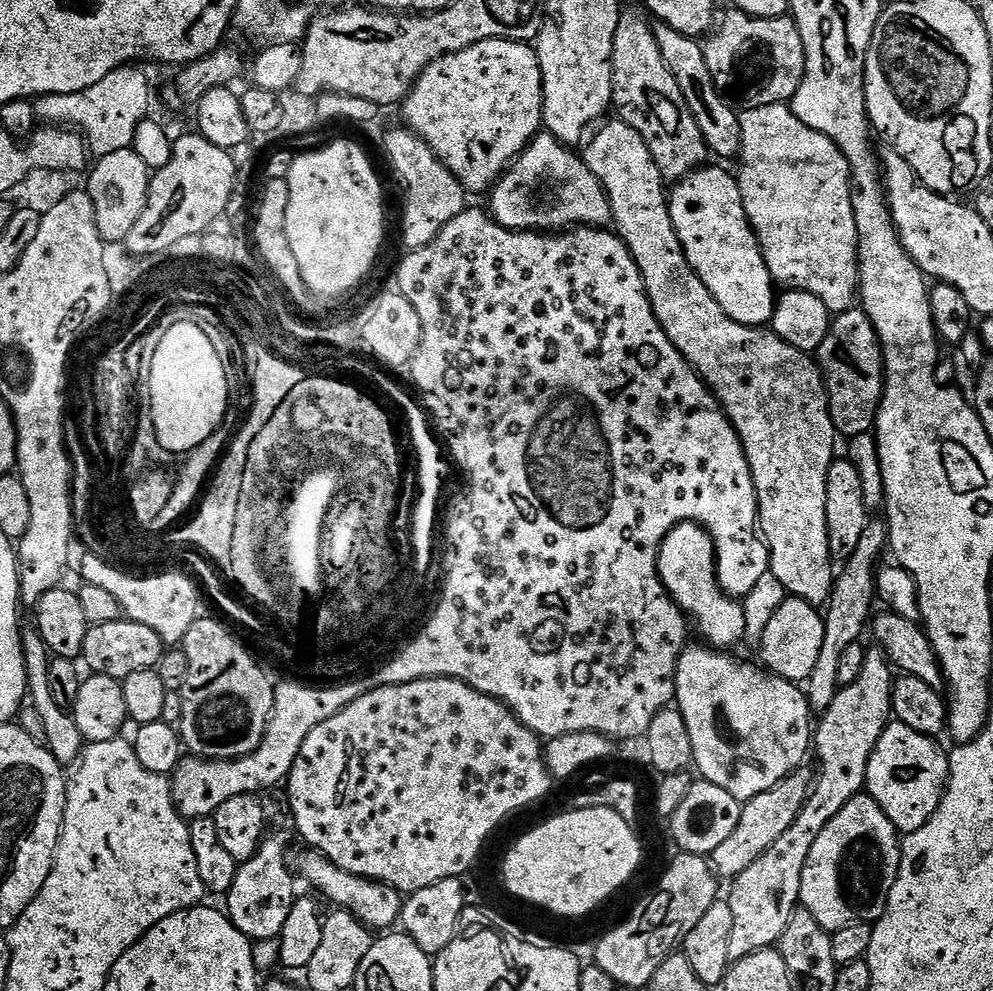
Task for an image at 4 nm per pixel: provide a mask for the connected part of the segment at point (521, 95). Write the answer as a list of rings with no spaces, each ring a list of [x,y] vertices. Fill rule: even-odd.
[[[487,40],[486,42],[478,42],[461,52],[438,58],[416,79],[416,83],[412,85],[411,92],[402,101],[403,108],[405,120],[403,123],[432,148],[438,159],[448,168],[450,174],[464,187],[465,192],[473,194],[473,192],[485,191],[484,193],[487,193],[495,185],[496,181],[512,167],[516,157],[531,144],[542,128],[544,118],[544,83],[542,82],[542,70],[536,57],[535,47],[531,43],[522,40]]]

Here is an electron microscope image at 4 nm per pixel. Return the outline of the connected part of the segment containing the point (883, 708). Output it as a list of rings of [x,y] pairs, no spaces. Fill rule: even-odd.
[[[872,646],[872,648],[869,647],[864,653],[862,674],[858,674],[858,678],[854,682],[843,685],[840,689],[840,693],[834,698],[834,702],[830,702],[830,706],[819,717],[818,723],[814,728],[814,756],[817,756],[817,758],[821,760],[820,776],[818,772],[818,775],[814,780],[814,787],[812,791],[808,793],[807,802],[802,806],[802,810],[798,814],[798,818],[794,818],[794,826],[790,826],[790,830],[786,830],[786,834],[782,834],[782,838],[778,838],[778,842],[774,842],[774,846],[770,846],[770,850],[766,850],[766,854],[762,854],[762,858],[758,858],[754,862],[754,866],[750,866],[749,869],[744,870],[740,876],[735,877],[735,879],[731,881],[732,896],[729,895],[727,897],[727,901],[730,906],[730,910],[734,910],[734,934],[731,935],[730,940],[730,954],[732,955],[733,961],[746,958],[750,954],[754,954],[763,948],[771,948],[779,945],[782,934],[786,934],[786,926],[790,926],[790,918],[795,914],[797,907],[800,904],[802,870],[806,866],[806,858],[810,858],[810,850],[814,846],[814,842],[818,838],[818,834],[822,834],[822,830],[826,830],[828,823],[830,823],[855,796],[859,796],[865,791],[868,783],[868,763],[870,762],[870,754],[874,754],[874,746],[878,746],[878,738],[882,738],[884,729],[888,727],[890,721],[893,719],[892,689],[894,687],[894,675],[892,676],[892,672],[894,673],[894,668],[890,663],[889,657],[886,655],[885,649],[880,646]]]

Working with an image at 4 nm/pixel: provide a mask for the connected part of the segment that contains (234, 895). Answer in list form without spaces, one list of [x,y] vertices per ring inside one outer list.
[[[269,835],[265,839],[264,843],[260,845],[259,850],[256,852],[254,858],[250,858],[245,864],[239,865],[236,869],[236,877],[234,878],[234,886],[230,889],[226,897],[226,903],[228,903],[228,908],[226,907],[226,915],[229,920],[231,920],[232,925],[234,925],[238,930],[242,930],[242,934],[247,936],[249,940],[253,942],[259,942],[259,940],[272,940],[275,941],[282,934],[282,926],[286,926],[286,918],[290,918],[290,910],[292,909],[292,904],[298,898],[298,891],[296,892],[296,880],[297,877],[294,875],[292,877],[292,872],[288,869],[288,864],[284,861],[284,851],[288,848],[288,840],[284,836],[272,836]]]

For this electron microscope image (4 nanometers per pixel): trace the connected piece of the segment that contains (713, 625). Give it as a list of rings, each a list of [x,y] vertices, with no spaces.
[[[691,522],[677,524],[662,542],[660,561],[656,565],[672,603],[680,607],[695,627],[696,624],[700,627],[701,634],[705,636],[703,639],[711,647],[732,650],[740,639],[745,639],[748,627],[744,605],[720,589],[720,581],[716,577],[716,541],[706,529]]]

